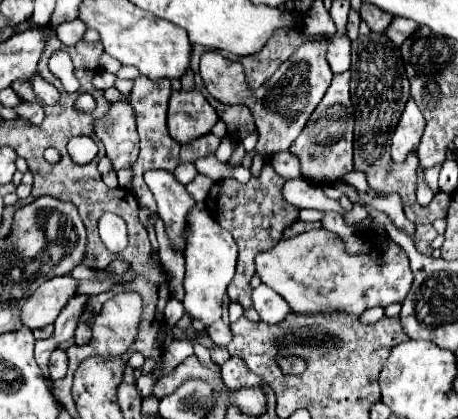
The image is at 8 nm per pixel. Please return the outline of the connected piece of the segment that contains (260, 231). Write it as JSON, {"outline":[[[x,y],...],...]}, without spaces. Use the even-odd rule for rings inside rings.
{"outline":[[[265,163],[261,175],[251,177],[249,183],[245,183],[245,185],[241,185],[233,179],[213,183],[213,187],[209,189],[209,195],[205,199],[209,213],[217,219],[217,223],[221,223],[227,231],[231,231],[231,235],[239,247],[237,271],[235,271],[233,281],[227,287],[227,297],[229,297],[229,301],[235,301],[243,307],[245,317],[249,321],[259,321],[257,311],[251,305],[251,285],[249,285],[251,277],[255,275],[255,255],[259,251],[267,251],[267,249],[275,247],[283,237],[283,229],[299,219],[299,207],[287,203],[281,195],[283,185],[285,185],[285,179],[281,175],[277,175],[269,163]]]}

